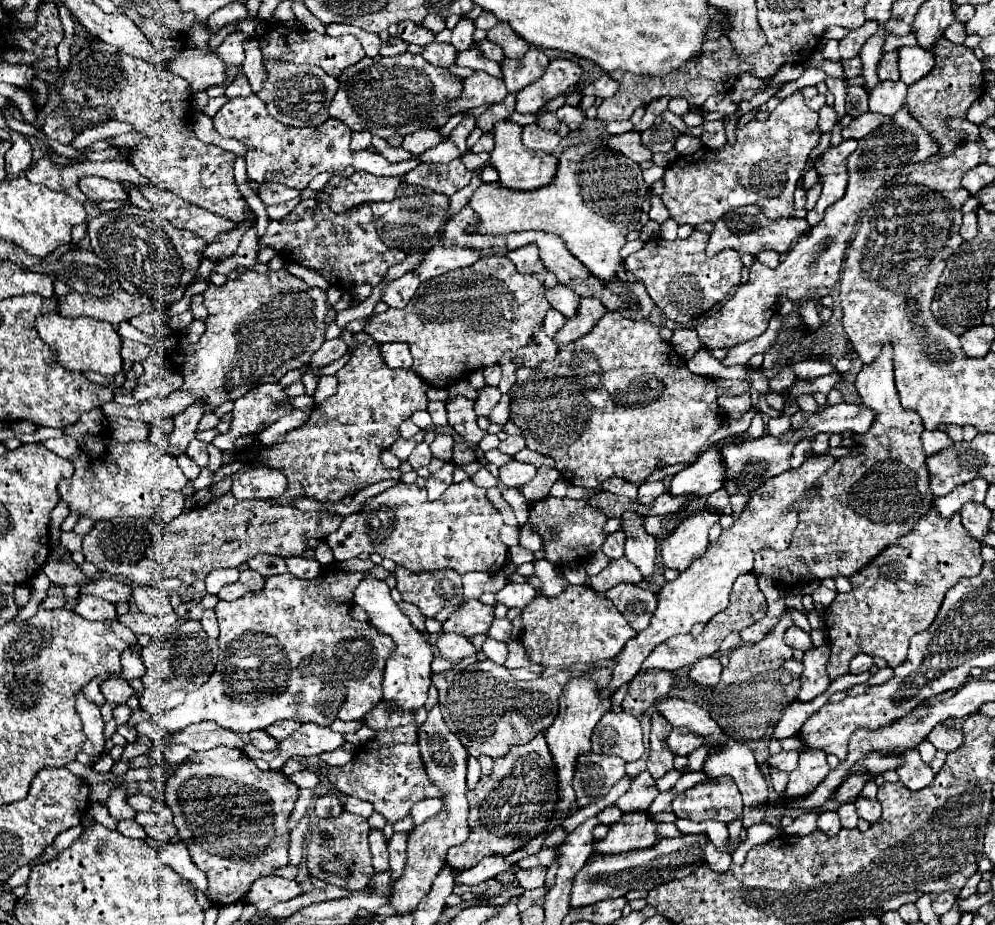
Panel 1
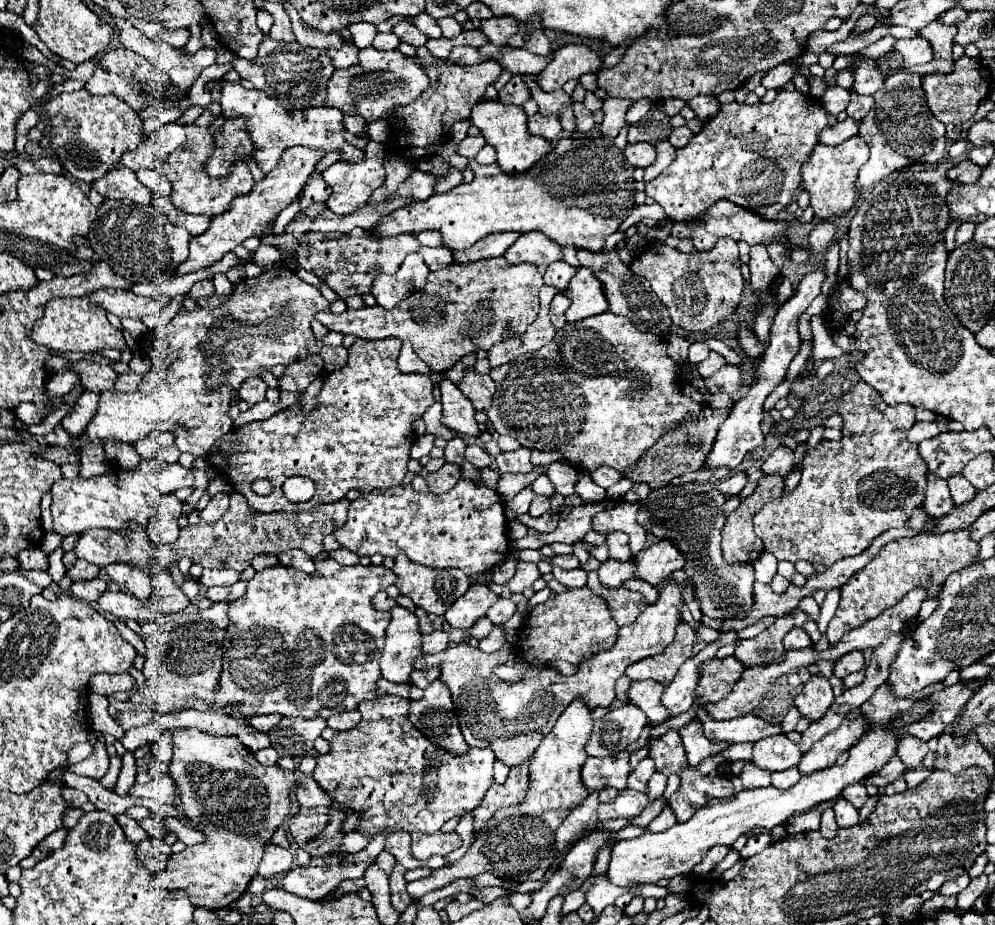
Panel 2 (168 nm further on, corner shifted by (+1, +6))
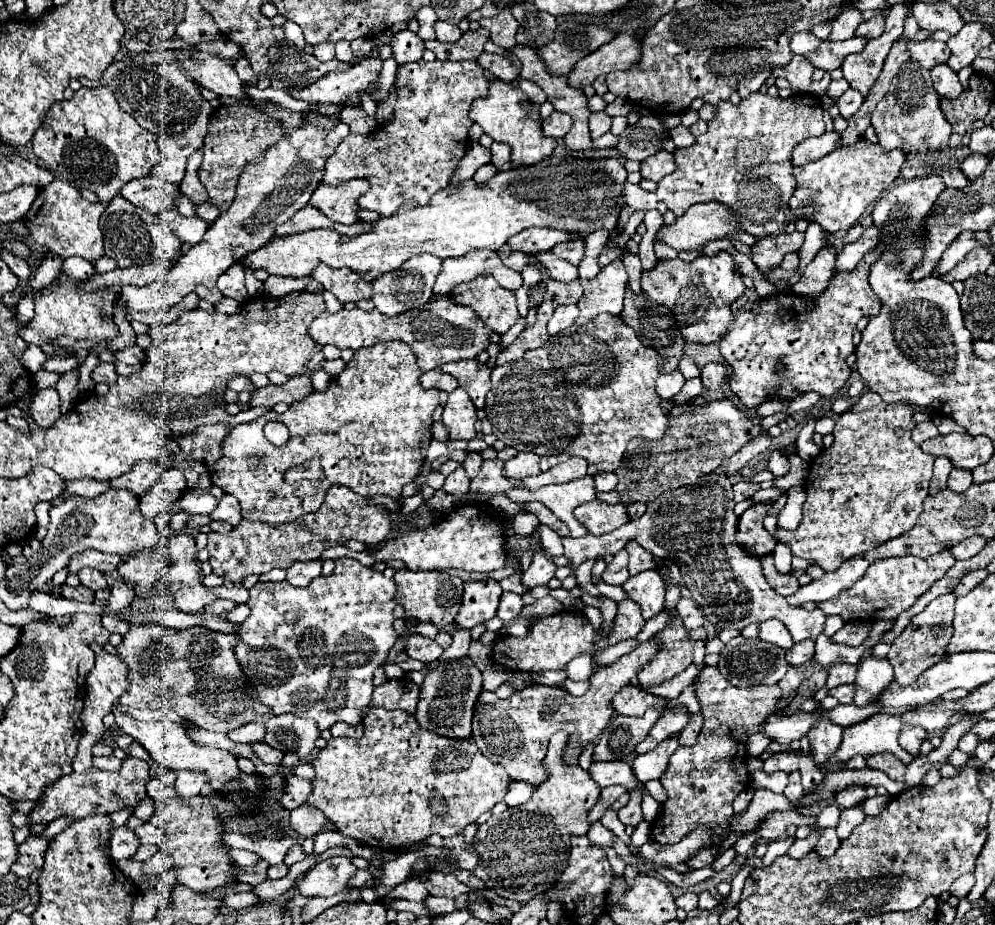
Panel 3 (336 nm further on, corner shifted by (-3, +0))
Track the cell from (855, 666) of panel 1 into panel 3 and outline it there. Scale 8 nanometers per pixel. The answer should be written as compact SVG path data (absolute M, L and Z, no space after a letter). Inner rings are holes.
M838 663L828 671L828 689L834 689L842 683L854 683L856 681L856 665L850 663Z

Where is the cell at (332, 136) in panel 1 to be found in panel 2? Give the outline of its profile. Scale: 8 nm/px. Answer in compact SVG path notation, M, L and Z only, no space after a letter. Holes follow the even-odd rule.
M222 77L214 79L216 83L222 85L222 115L224 117L238 117L244 115L248 117L248 131L254 141L254 161L262 169L262 173L270 173L272 167L276 167L282 151L286 147L294 145L304 145L304 147L314 147L314 149L324 149L326 153L340 149L342 159L350 163L360 163L364 159L362 149L346 143L344 139L344 125L342 125L342 111L330 109L330 107L306 107L306 109L288 109L276 99L272 99L264 91L256 89L244 89L240 83L228 83Z

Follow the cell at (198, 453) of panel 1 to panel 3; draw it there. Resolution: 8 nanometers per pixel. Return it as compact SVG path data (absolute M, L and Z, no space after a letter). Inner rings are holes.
M171 469L164 471L162 477L160 479L165 489L183 492L187 489L186 480L184 477L184 473L178 469Z

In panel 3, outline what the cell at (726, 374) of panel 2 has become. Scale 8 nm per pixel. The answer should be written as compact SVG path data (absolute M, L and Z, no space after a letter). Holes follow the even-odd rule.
M708 363L702 369L700 379L702 379L702 383L704 383L706 389L720 391L724 387L724 383L728 381L728 367L724 363Z

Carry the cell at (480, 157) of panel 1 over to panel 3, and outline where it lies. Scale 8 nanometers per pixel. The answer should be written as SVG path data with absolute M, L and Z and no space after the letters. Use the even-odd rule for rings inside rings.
M492 143L490 151L492 151L492 165L494 167L502 169L510 161L510 147L508 145L504 145L504 143Z

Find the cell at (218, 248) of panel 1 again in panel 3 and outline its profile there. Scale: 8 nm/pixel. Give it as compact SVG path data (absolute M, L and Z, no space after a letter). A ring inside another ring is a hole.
M338 123L328 135L322 133L322 129L294 129L294 133L288 133L276 145L270 145L262 155L262 161L242 173L232 205L208 227L206 237L198 245L190 247L164 277L140 289L124 285L116 303L126 303L128 311L170 309L198 285L214 287L216 279L230 265L238 263L246 253L266 245L274 237L276 227L308 203L322 179L326 159L336 151L348 133L348 125L344 123Z

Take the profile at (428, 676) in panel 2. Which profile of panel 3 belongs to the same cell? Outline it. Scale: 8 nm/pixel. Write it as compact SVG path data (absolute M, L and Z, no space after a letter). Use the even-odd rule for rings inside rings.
M458 629L454 635L452 635L452 645L442 653L442 657L434 663L428 665L428 671L436 669L438 665L442 663L450 663L450 661L456 661L460 657L466 657L468 653L468 647L470 647L470 631L468 629Z

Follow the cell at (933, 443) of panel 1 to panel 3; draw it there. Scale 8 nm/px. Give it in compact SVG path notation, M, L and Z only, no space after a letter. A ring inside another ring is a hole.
M926 421L926 423L918 423L914 429L912 429L912 441L916 443L916 445L922 445L924 441L930 441L930 439L934 439L934 437L938 437L940 433L938 433L938 429L936 429L936 425L932 423L932 421Z

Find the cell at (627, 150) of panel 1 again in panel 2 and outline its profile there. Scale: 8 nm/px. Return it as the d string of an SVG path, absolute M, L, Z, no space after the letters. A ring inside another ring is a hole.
M646 143L626 145L624 155L634 167L644 167L646 169L656 161L656 147L654 145L646 145Z

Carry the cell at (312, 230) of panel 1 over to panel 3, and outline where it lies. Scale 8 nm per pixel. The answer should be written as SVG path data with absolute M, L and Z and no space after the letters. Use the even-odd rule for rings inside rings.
M318 263L318 269L312 271L312 279L322 283L324 289L334 293L342 303L356 303L360 299L370 299L372 295L372 281L362 279L346 267L332 269L326 263Z

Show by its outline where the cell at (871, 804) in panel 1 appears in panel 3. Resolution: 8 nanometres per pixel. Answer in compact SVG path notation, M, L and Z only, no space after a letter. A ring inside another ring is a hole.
M850 787L850 789L844 789L842 793L838 793L836 797L836 803L838 807L856 807L856 805L862 805L862 801L866 799L866 789L862 787Z

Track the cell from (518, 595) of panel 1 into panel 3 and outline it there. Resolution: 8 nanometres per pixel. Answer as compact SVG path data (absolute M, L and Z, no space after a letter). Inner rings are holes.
M536 553L532 559L532 565L522 573L522 585L528 589L546 585L554 577L554 571L556 571L556 565L550 559Z

